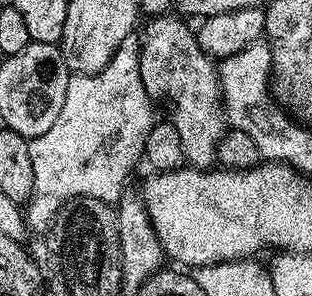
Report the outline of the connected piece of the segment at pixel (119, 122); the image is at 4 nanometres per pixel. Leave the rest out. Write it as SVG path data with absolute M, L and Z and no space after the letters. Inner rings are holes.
M137 38L125 39L108 61L108 65L104 65L104 69L100 69L95 75L71 74L68 93L64 93L64 109L60 109L60 117L56 117L56 122L52 129L48 129L48 133L30 140L34 188L24 211L24 219L39 233L49 228L54 214L70 199L85 197L114 205L127 190L126 178L129 177L130 170L137 165L138 159L140 163L143 158L146 138L156 122L153 107L155 104L152 102L152 96L146 91L138 68L139 50L140 43Z

